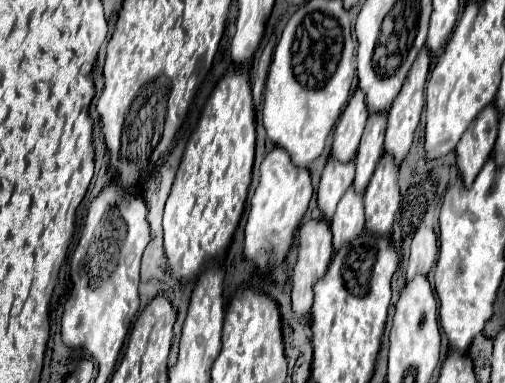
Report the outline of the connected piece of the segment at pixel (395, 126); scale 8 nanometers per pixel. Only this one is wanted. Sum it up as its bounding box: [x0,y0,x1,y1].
[385,47,431,165]

